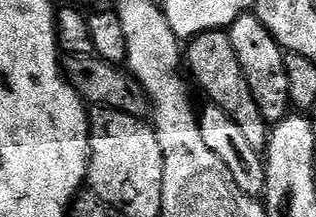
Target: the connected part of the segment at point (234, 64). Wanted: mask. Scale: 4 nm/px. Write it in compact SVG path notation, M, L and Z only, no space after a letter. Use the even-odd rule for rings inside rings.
M225 30L206 31L189 40L184 47L184 63L190 66L189 78L198 82L198 87L207 95L209 102L215 107L224 109L237 127L244 132L244 137L252 144L252 149L265 152L268 138L268 124L260 117L260 109L256 109L256 101L252 101L252 89L248 89L248 81L244 77L244 69L240 69L240 61L236 57L236 49L232 49L232 41Z

